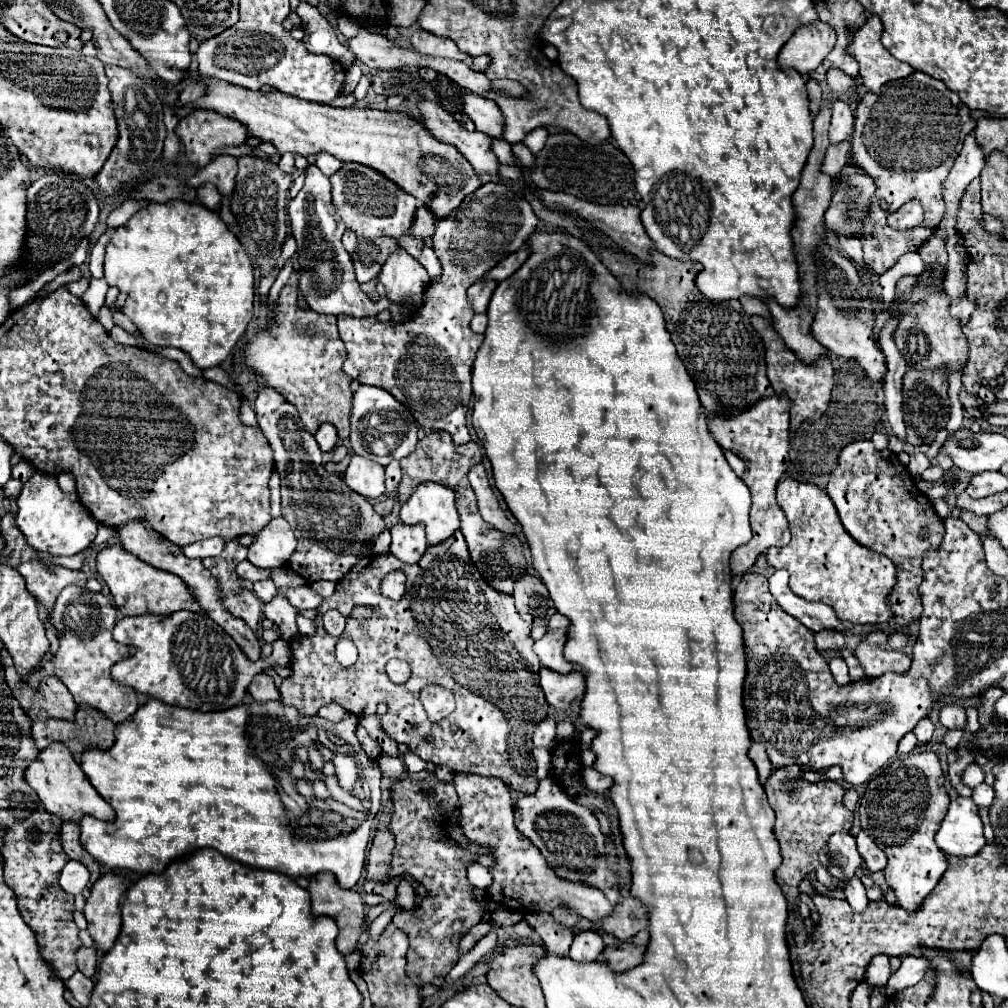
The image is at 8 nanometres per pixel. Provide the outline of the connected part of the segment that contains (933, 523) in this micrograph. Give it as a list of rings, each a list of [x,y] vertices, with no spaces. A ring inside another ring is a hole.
[[[871,440],[847,444],[839,454],[835,470],[829,474],[825,492],[833,500],[853,540],[873,552],[885,554],[897,566],[897,584],[889,594],[889,606],[895,610],[897,624],[907,626],[919,620],[923,612],[917,590],[923,578],[921,556],[925,550],[933,550],[941,544],[945,526],[925,494],[915,486],[907,468],[897,460],[897,454],[889,448],[877,450]],[[921,530],[927,530],[925,538],[919,534]]]

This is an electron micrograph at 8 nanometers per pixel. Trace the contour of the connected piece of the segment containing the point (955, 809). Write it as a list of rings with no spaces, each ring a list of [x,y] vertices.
[[[959,796],[951,802],[935,842],[947,856],[975,856],[985,846],[983,822],[971,798]]]

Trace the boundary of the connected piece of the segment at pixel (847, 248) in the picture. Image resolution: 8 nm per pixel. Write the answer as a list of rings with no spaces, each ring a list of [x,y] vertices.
[[[839,236],[839,244],[841,244],[841,250],[843,250],[849,258],[853,258],[853,260],[859,262],[859,264],[863,264],[863,262],[861,262],[863,252],[861,252],[861,240],[859,240],[859,238]]]

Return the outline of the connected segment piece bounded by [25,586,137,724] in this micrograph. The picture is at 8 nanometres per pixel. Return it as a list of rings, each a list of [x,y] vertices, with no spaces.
[[[67,586],[65,590],[61,590],[55,602],[55,612],[51,616],[53,626],[61,628],[61,648],[57,656],[25,676],[25,682],[37,688],[45,676],[57,676],[69,688],[79,706],[95,708],[115,724],[125,722],[137,710],[137,694],[131,688],[121,688],[117,682],[113,682],[111,666],[123,658],[129,658],[133,654],[133,648],[121,646],[113,640],[111,630],[115,626],[115,620],[117,610],[103,594],[95,594],[87,588],[77,586]]]

